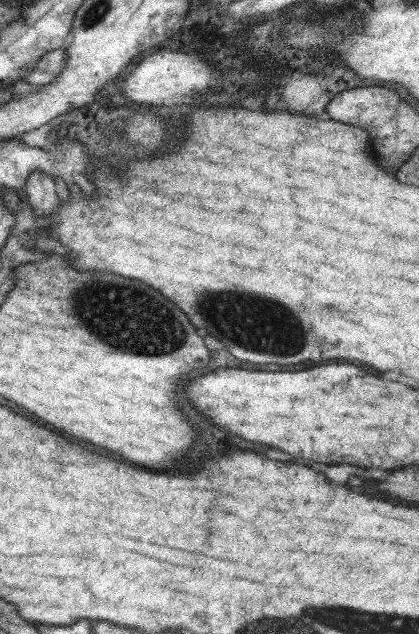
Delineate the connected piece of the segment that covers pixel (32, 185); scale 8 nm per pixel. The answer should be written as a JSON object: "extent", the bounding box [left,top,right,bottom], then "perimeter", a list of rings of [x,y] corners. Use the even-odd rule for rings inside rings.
{"extent":[24,172,58,216],"perimeter":[[[30,172],[28,180],[24,182],[24,190],[34,216],[48,216],[58,202],[58,196],[54,192],[56,182],[42,172]]]}

